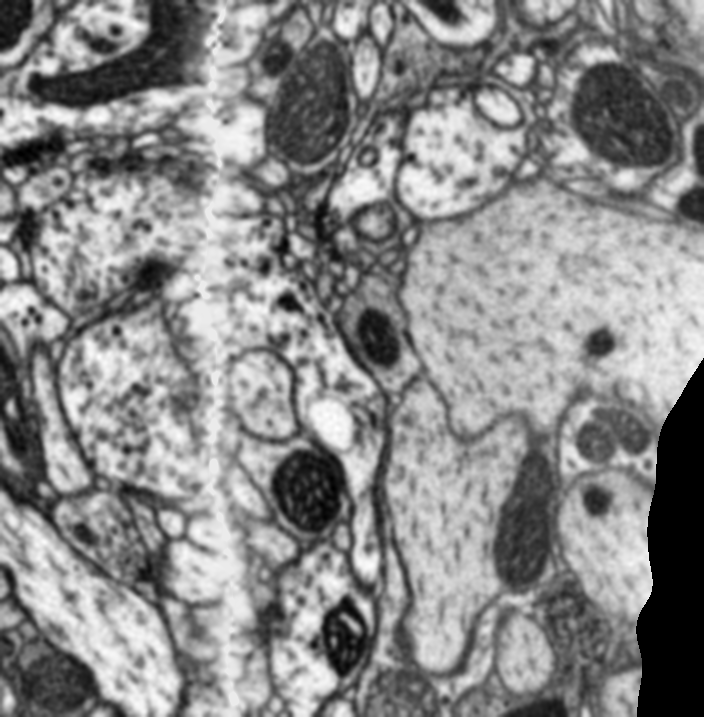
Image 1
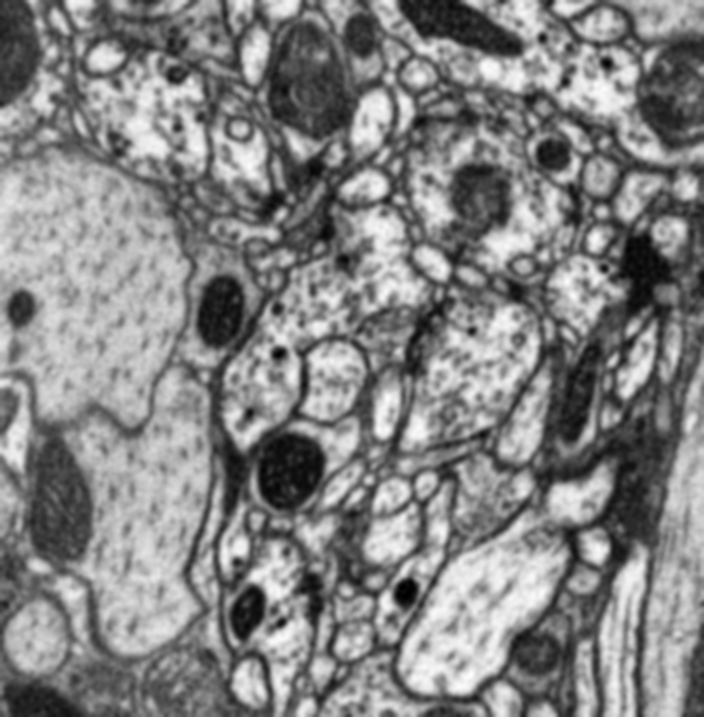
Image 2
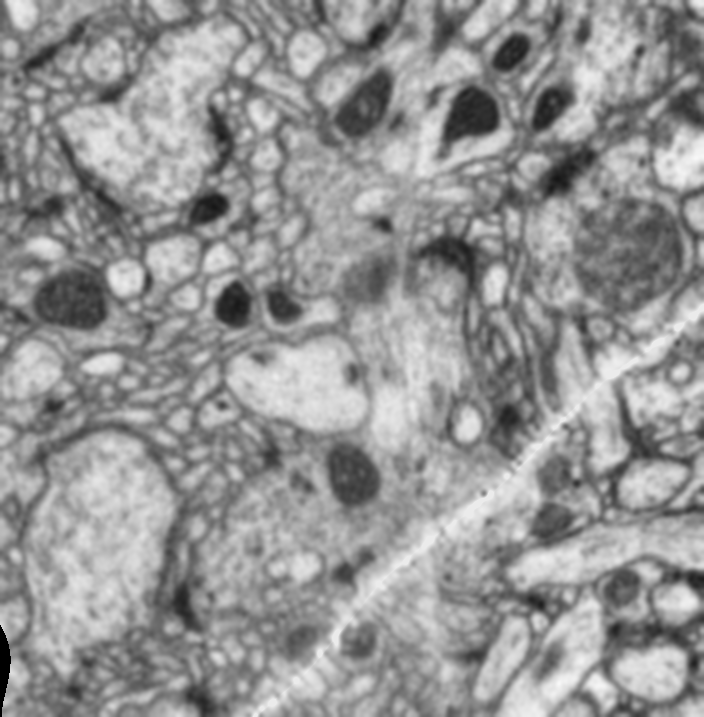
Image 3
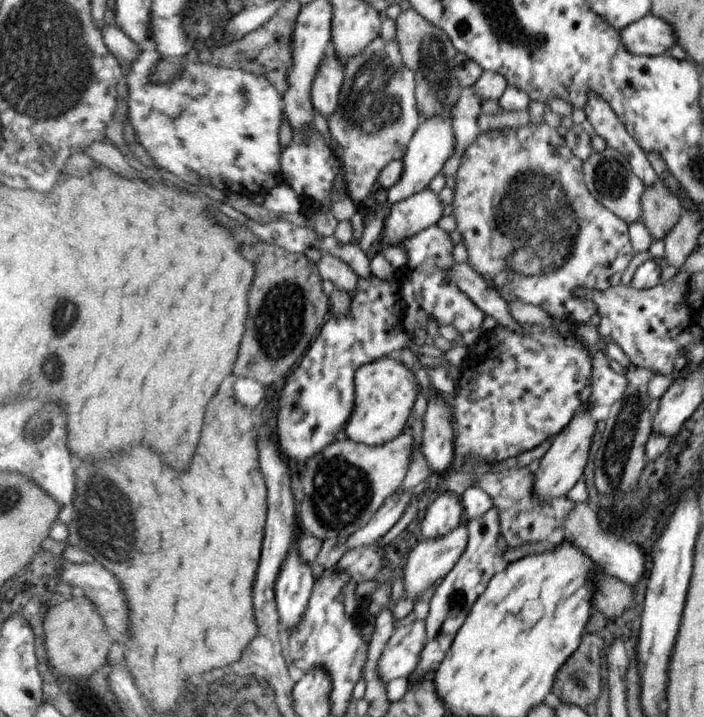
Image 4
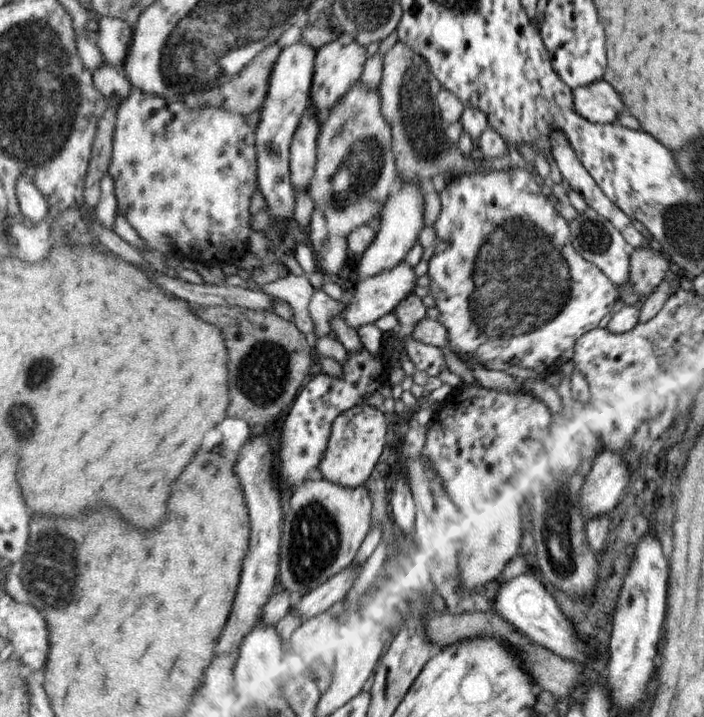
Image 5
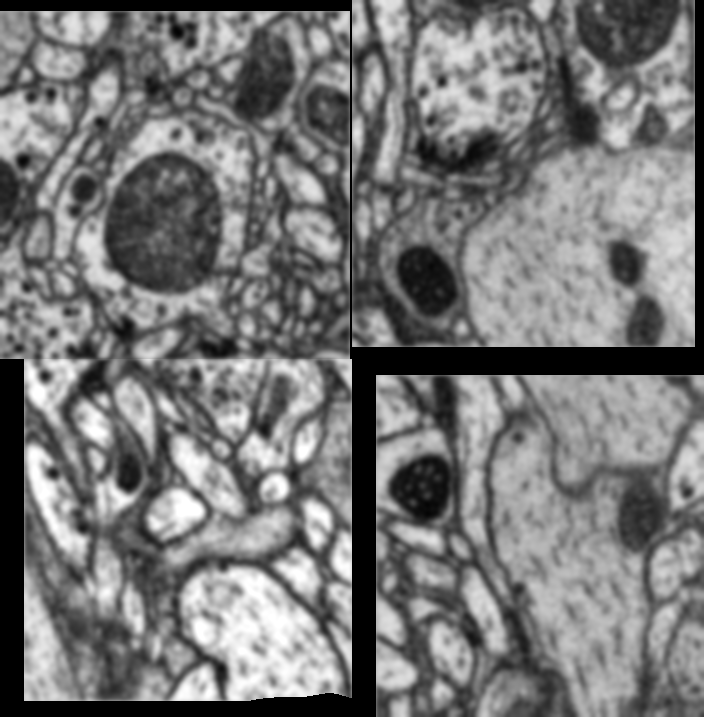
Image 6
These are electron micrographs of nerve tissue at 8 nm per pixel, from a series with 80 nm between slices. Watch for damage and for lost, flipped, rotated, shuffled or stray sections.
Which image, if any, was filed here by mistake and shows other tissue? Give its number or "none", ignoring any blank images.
3

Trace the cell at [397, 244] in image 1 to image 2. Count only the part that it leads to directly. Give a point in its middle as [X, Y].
[237, 178]

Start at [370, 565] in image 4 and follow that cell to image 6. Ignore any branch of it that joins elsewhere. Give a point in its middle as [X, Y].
[422, 570]

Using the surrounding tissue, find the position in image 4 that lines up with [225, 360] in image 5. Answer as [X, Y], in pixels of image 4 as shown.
[246, 300]

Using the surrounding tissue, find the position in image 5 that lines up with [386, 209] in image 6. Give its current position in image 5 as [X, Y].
[293, 306]

